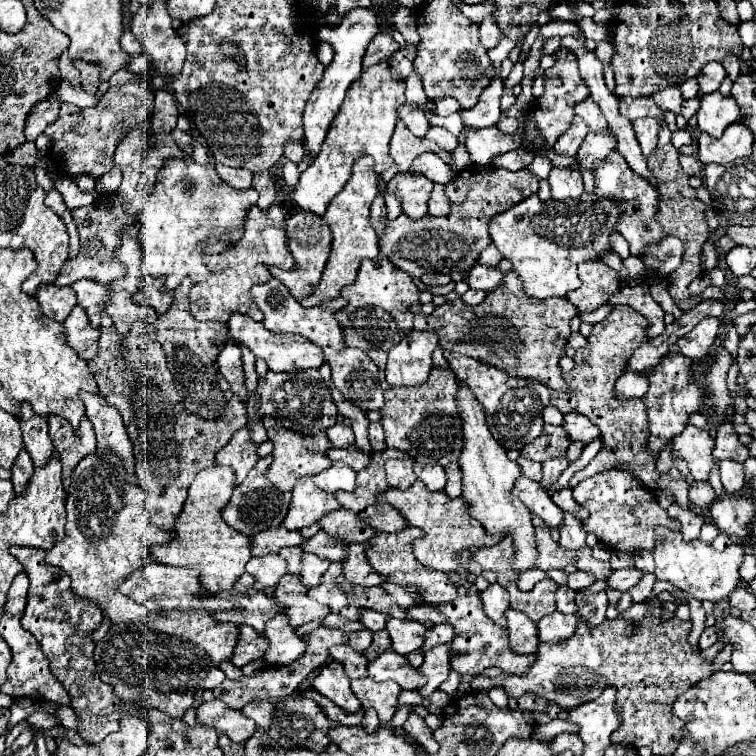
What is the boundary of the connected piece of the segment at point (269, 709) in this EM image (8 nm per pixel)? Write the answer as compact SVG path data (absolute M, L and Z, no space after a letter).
M257 701L257 703L245 705L245 709L241 709L243 715L249 715L249 719L253 719L257 723L257 727L261 727L265 731L271 725L273 711L275 711L275 703L267 703L267 701Z

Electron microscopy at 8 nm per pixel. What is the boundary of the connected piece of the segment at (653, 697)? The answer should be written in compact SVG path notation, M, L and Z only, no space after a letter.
M659 611L655 613L655 617L647 615L641 625L629 625L623 619L613 619L605 621L599 627L591 627L579 621L577 631L569 641L541 643L537 651L537 661L529 667L529 671L525 675L509 675L503 683L503 689L507 697L523 697L527 693L533 693L537 697L557 703L561 709L571 709L579 703L595 699L601 693L601 689L611 685L617 690L616 712L622 718L621 725L611 735L611 741L635 749L647 745L655 755L671 755L677 749L683 731L683 723L671 713L675 699L713 673L709 663L699 655L699 649L693 649L687 643L689 631L691 621L683 621L679 617L661 621Z

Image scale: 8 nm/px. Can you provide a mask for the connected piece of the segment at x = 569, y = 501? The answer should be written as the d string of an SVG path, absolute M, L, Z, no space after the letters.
M569 487L561 489L559 493L553 493L553 495L551 495L551 499L553 499L553 501L555 501L555 505L559 505L563 511L573 513L573 515L575 515L575 517L579 517L581 521L585 521L585 519L589 517L587 509L583 509L579 503L575 503L575 501L573 501L573 495L571 495L571 489L569 489Z

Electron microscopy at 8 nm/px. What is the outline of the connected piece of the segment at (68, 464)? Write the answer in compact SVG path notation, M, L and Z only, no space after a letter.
M47 417L49 437L63 463L63 469L73 469L85 455L95 453L95 429L87 417L79 423L79 429L71 429L63 417Z

